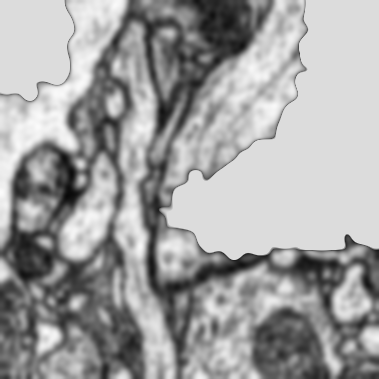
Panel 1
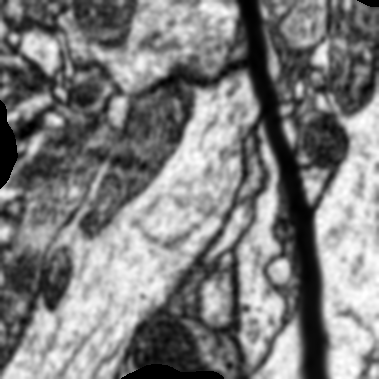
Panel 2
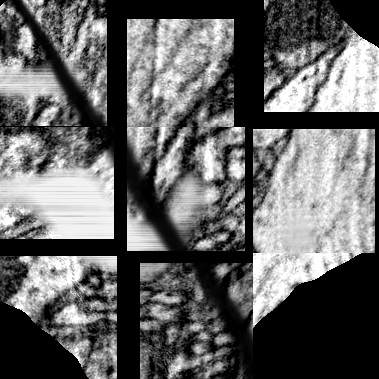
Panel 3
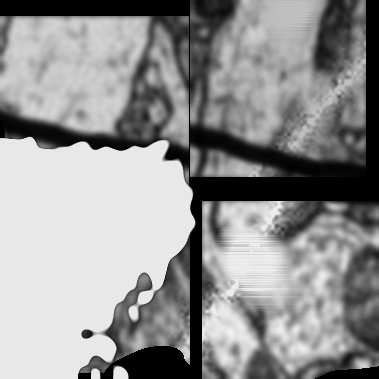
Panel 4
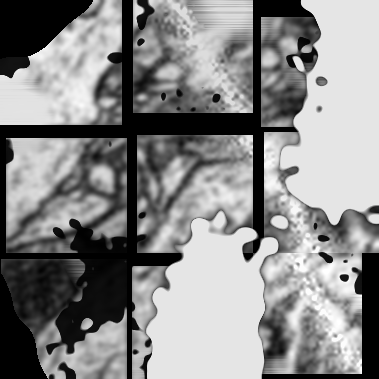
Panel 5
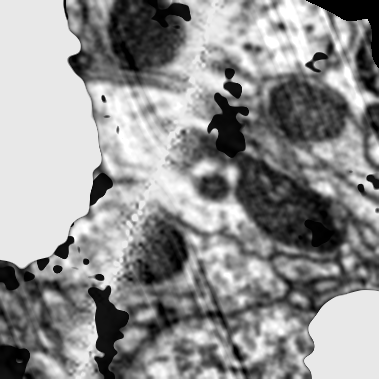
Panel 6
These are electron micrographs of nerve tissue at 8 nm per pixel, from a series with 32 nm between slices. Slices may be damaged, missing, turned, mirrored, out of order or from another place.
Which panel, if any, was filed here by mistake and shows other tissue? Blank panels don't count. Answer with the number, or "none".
6

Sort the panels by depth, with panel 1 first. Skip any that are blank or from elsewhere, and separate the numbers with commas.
1, 4, 2, 3, 5

